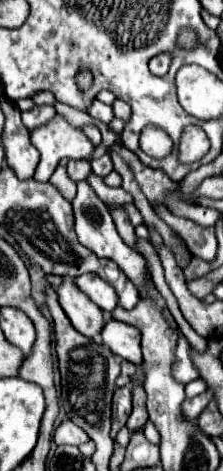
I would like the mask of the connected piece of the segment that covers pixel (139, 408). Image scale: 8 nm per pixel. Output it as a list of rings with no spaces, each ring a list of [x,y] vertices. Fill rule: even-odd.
[[[134,389],[132,395],[134,395],[134,399],[132,399],[134,409],[132,409],[132,415],[128,417],[126,427],[128,427],[130,431],[138,431],[138,429],[144,427],[144,423],[148,421],[148,411],[146,411],[146,391],[144,391],[144,389]]]

